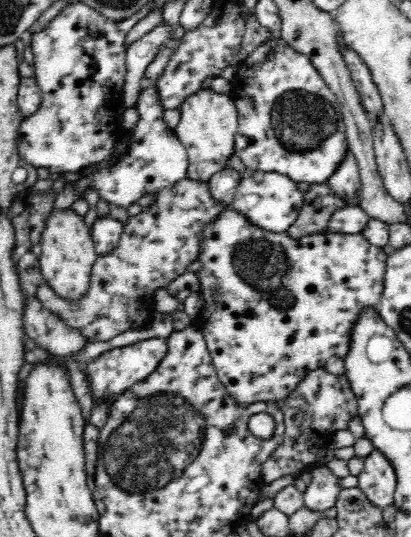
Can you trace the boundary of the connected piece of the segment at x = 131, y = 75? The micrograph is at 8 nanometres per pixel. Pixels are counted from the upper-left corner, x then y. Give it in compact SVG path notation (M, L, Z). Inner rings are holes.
M160 23L150 33L126 46L126 77L121 95L124 108L136 105L140 79L145 76L144 69L150 65L154 55L167 42L172 26Z

